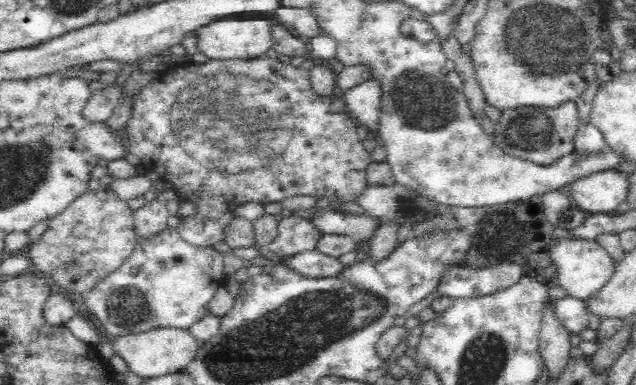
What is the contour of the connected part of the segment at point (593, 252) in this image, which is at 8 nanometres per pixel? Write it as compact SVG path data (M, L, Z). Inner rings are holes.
M559 239L555 246L551 246L551 257L557 265L559 285L565 289L568 296L579 300L593 298L613 276L615 259L596 241L596 239L571 240Z

